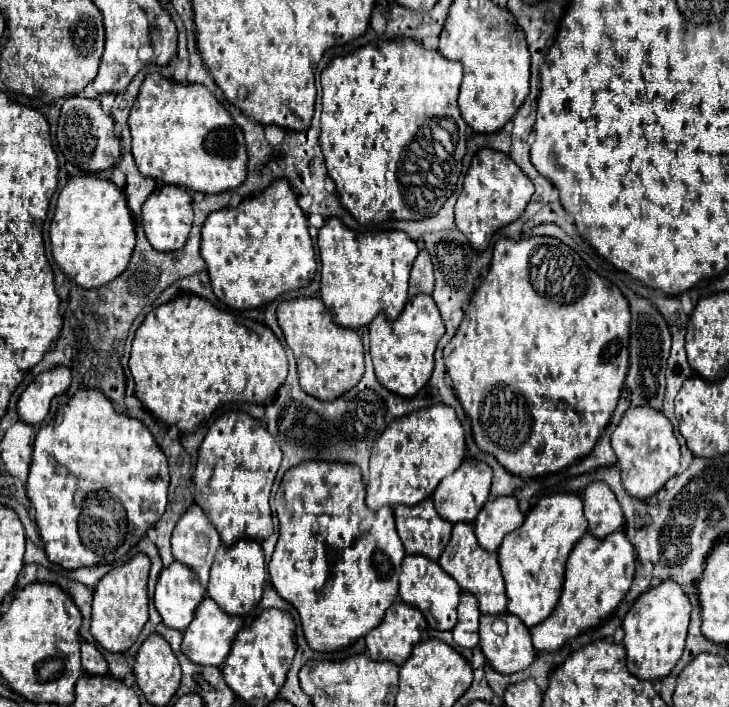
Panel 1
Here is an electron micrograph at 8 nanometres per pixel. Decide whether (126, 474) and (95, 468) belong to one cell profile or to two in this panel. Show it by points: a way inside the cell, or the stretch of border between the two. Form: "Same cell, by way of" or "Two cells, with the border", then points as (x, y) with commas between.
Same cell, by way of (103, 481)

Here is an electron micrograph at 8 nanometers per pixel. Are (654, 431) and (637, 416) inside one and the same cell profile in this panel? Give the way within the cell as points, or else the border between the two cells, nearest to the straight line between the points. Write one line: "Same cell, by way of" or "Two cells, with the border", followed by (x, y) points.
Same cell, by way of (649, 420)

